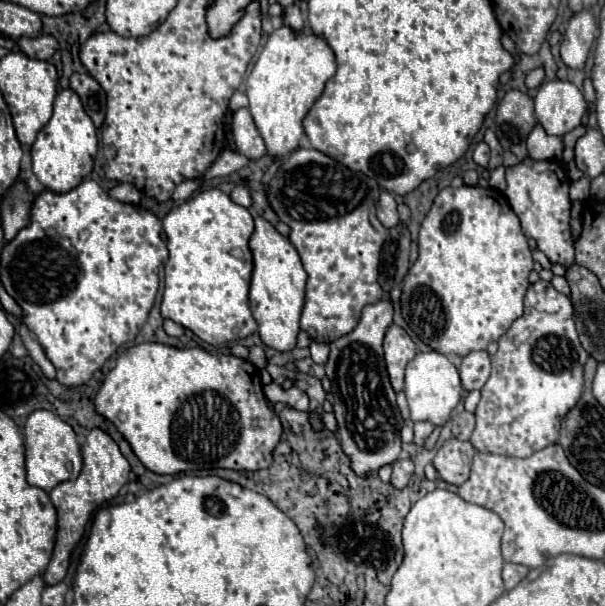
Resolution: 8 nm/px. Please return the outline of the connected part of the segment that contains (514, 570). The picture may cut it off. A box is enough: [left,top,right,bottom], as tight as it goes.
[503,564,529,590]

